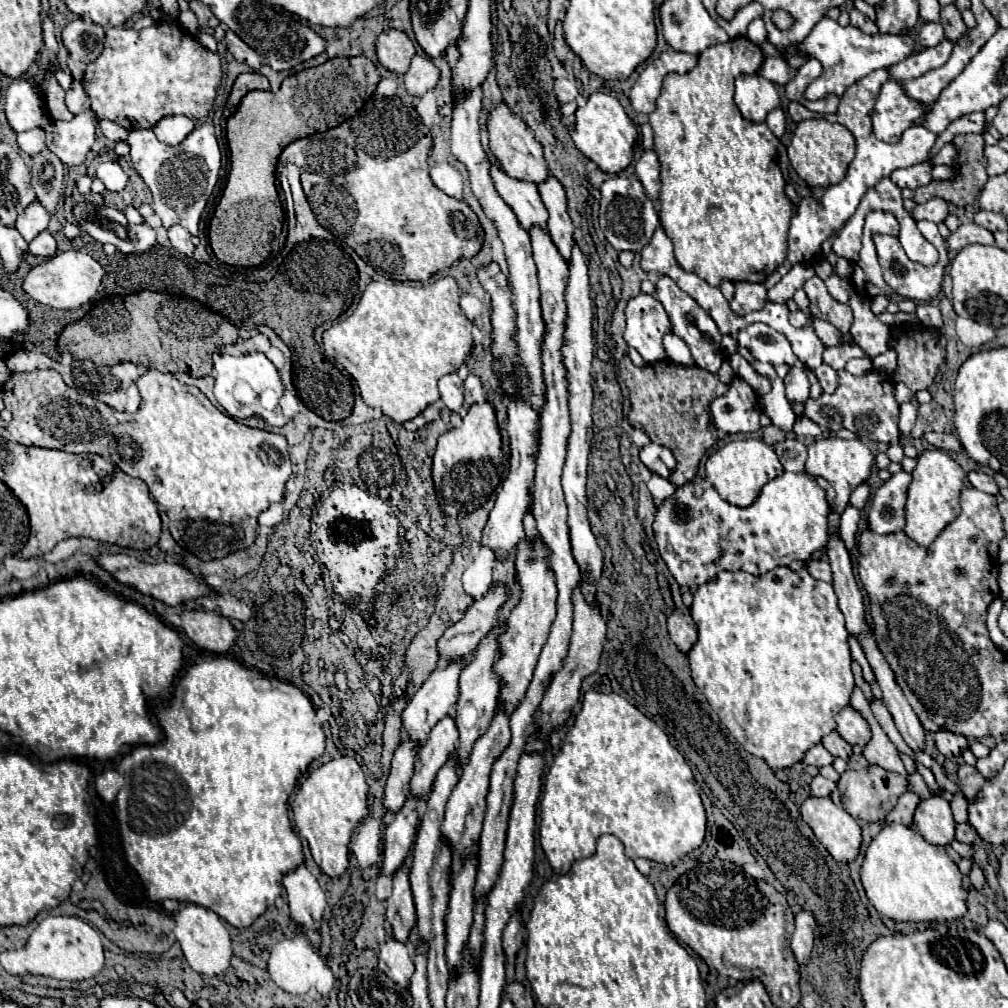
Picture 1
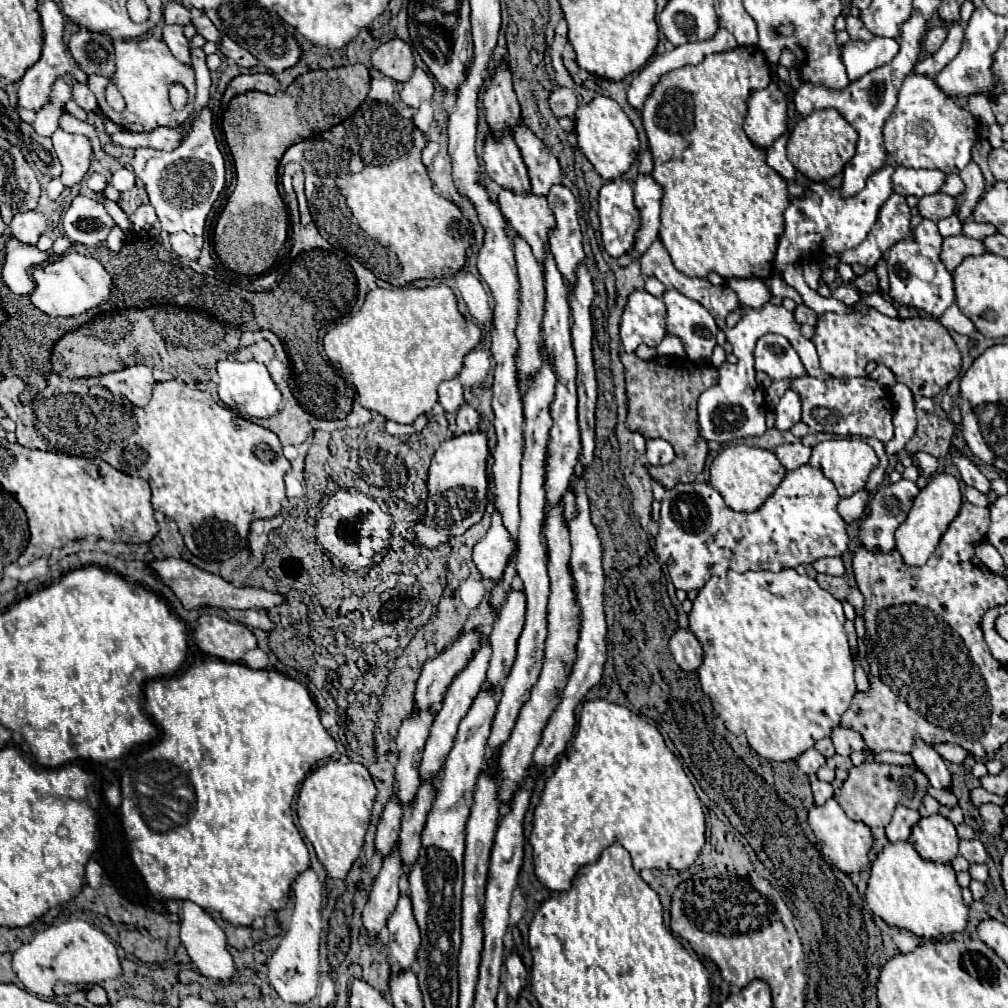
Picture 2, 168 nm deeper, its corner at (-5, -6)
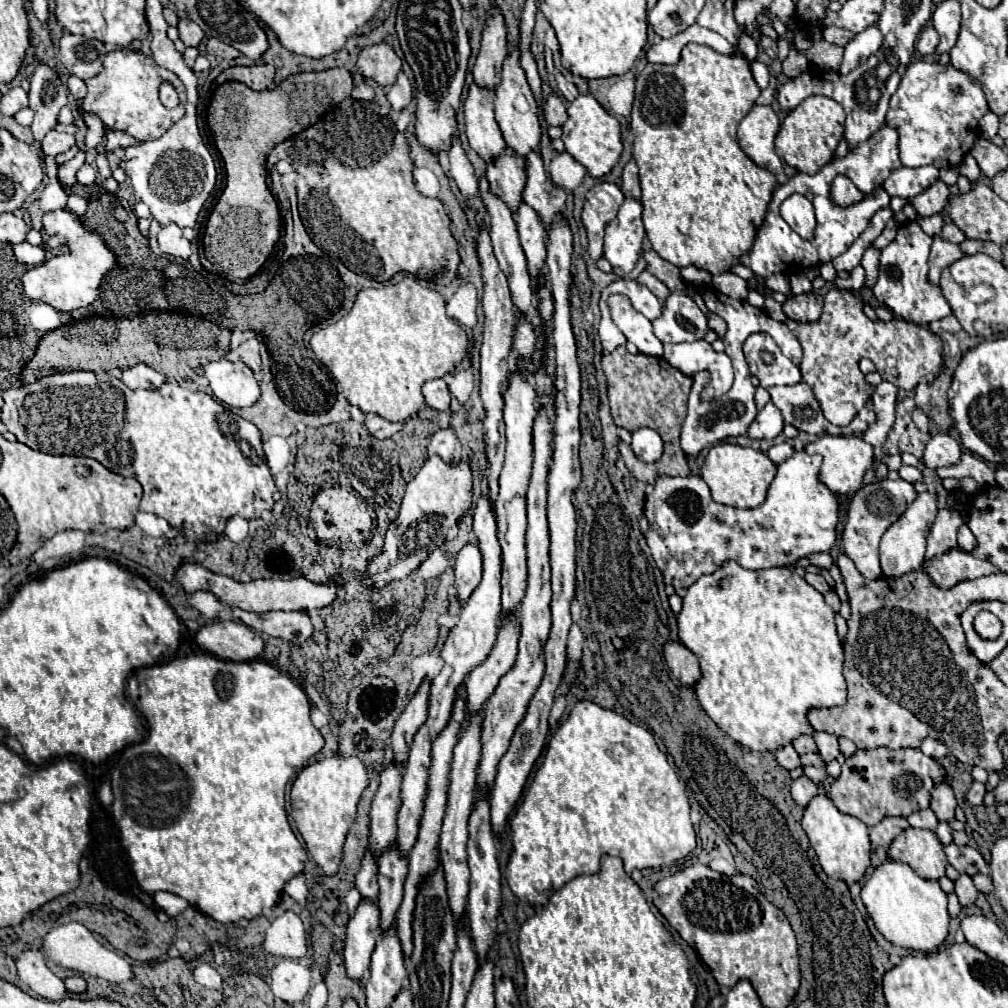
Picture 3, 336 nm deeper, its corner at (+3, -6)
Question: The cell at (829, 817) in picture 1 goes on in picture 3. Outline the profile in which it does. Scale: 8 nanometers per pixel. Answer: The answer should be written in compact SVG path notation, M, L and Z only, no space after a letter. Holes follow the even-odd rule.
M819 794L807 804L801 826L807 832L809 842L815 848L819 864L827 876L839 878L845 882L857 882L863 878L865 870L869 868L871 842L869 842L867 826L859 818L849 816L849 814L841 814L835 808L835 804L831 802L831 798Z

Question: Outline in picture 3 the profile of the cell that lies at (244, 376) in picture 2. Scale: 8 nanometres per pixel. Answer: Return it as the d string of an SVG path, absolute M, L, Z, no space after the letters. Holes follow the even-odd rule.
M225 358L209 362L205 366L205 376L213 396L231 408L253 406L261 398L259 382L253 370L243 362L229 362Z

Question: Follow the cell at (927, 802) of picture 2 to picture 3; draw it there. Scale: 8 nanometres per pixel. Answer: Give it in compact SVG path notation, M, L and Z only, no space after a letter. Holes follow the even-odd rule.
M931 808L917 810L917 812L913 812L907 820L909 820L909 824L915 826L915 828L929 828L929 830L935 830L935 828L937 828L937 816L933 814Z

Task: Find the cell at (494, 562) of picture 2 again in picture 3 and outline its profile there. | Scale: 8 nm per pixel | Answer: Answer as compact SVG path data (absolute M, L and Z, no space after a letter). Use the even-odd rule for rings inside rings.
M467 544L457 554L455 562L455 586L459 590L459 600L467 602L471 592L481 582L481 550L477 544Z

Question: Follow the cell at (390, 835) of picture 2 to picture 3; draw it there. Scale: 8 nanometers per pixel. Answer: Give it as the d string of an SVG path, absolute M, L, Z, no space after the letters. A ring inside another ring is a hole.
M371 848L365 850L361 868L359 868L357 876L355 876L355 886L359 888L359 892L361 892L363 898L377 900L377 894L379 894L379 884L377 884L377 858L371 852Z

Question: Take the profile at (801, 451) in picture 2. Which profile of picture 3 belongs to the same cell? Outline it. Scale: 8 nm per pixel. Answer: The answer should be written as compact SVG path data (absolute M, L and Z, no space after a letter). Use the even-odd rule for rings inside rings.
M783 442L783 444L777 444L777 446L771 446L769 448L769 452L767 452L767 456L771 458L771 462L773 464L781 464L781 462L785 462L785 460L789 460L791 456L793 456L793 452L795 452L795 448L791 446L791 442Z

